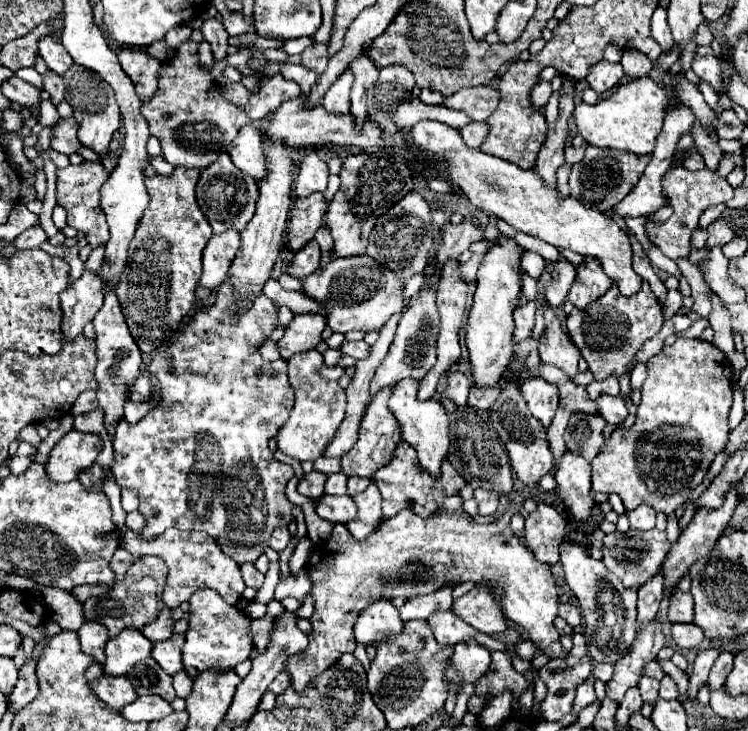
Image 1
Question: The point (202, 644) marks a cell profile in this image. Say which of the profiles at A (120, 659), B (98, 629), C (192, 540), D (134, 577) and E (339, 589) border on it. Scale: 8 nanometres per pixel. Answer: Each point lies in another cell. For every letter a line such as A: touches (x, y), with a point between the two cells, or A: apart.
A: apart
B: apart
C: touches (217, 592)
D: apart
E: apart

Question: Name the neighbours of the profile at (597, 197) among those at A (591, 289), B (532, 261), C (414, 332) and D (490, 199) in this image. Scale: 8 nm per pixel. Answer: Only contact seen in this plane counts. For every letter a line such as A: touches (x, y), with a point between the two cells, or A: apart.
A: apart
B: apart
C: apart
D: touches (586, 204)

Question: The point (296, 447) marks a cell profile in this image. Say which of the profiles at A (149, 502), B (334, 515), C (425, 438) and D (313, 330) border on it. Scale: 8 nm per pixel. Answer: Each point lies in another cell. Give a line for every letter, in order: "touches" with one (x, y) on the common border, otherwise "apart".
A: touches (293, 397)
B: apart
C: apart
D: touches (300, 353)

